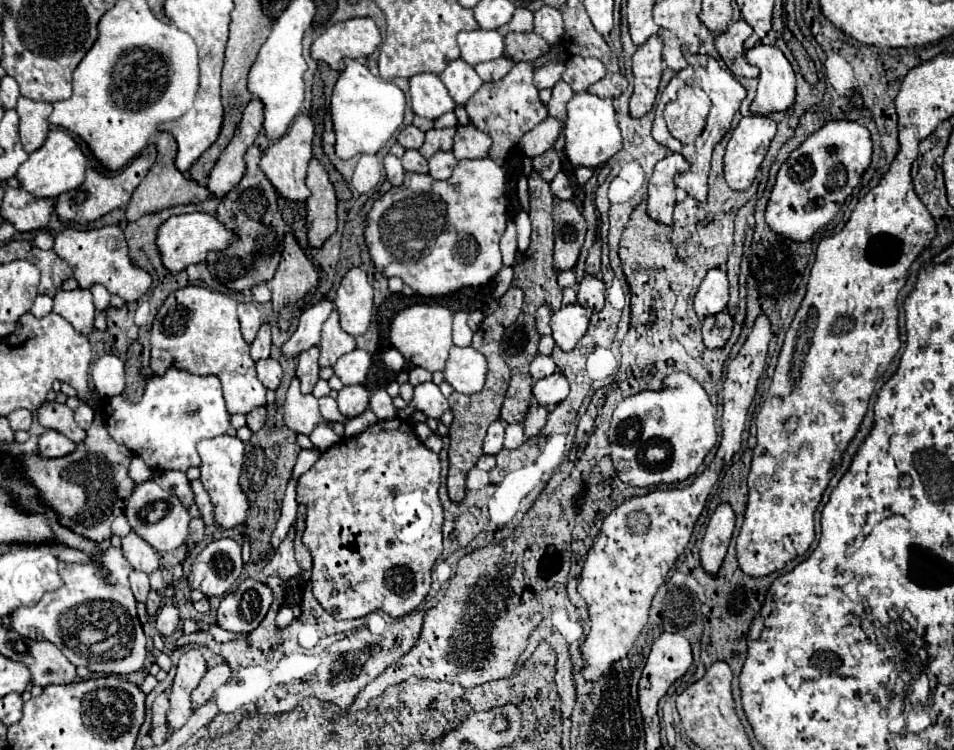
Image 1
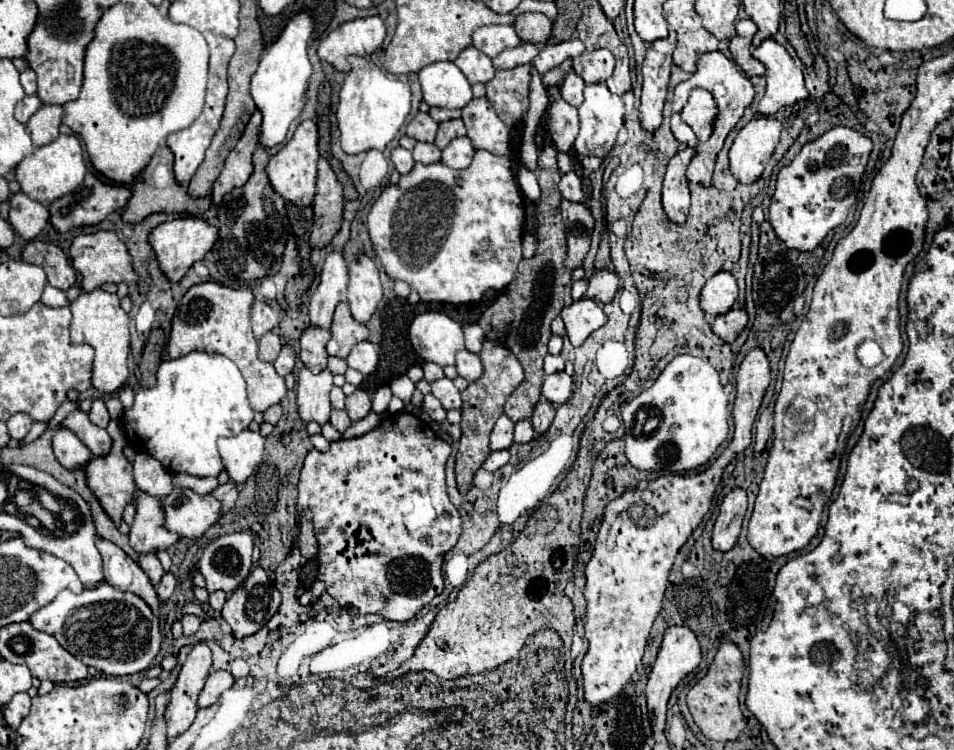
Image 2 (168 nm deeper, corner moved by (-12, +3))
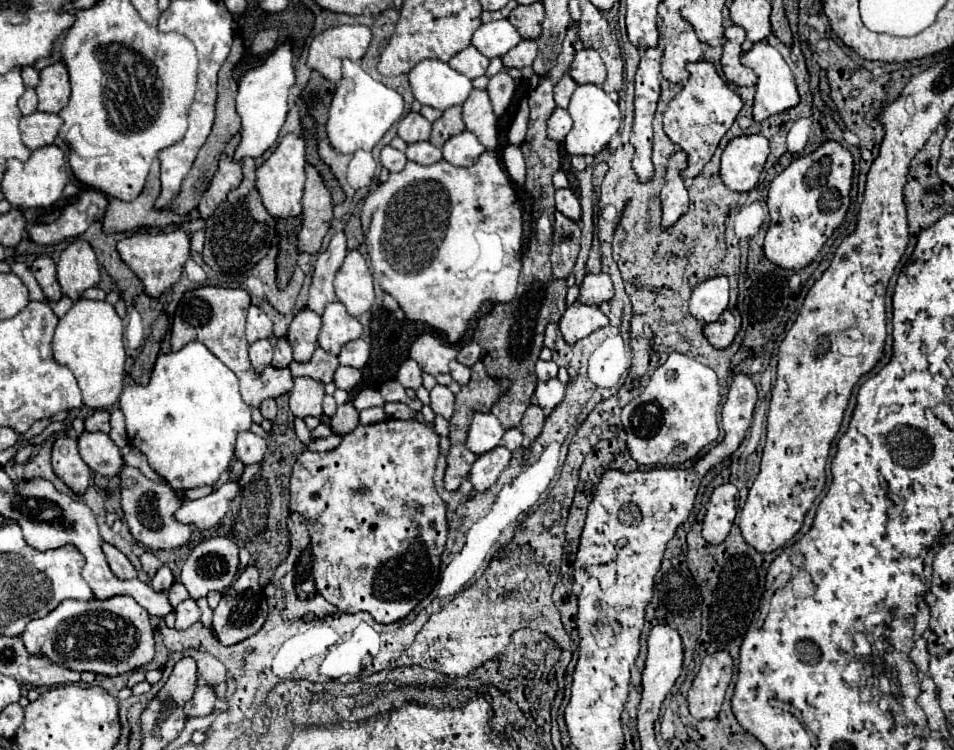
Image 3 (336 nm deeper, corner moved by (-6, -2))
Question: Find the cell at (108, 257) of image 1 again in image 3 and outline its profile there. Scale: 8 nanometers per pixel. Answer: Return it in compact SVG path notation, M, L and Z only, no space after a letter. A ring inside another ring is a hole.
M74 240L58 260L58 282L62 292L74 302L82 296L84 290L98 286L100 282L100 264L86 240Z

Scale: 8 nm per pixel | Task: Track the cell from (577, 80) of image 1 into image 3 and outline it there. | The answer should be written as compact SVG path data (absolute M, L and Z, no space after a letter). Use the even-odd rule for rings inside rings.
M580 50L570 66L570 76L576 84L596 84L602 86L606 80L606 68L596 50Z

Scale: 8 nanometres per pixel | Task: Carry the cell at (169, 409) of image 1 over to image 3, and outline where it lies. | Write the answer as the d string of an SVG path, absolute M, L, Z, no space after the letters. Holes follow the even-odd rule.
M190 342L178 352L158 356L150 382L146 386L126 386L118 406L126 416L130 446L146 454L150 468L156 470L172 488L212 486L232 462L236 434L250 430L252 426L250 406L244 404L238 392L236 374L200 342Z

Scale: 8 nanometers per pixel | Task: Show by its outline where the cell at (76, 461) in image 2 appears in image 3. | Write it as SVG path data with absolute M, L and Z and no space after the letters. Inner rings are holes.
M60 436L52 446L52 468L56 476L70 486L76 494L82 494L90 484L90 468L78 454L76 440Z

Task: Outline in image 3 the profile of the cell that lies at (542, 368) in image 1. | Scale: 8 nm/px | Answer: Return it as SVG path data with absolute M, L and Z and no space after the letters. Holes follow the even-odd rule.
M538 360L536 362L536 376L540 378L540 380L550 380L550 378L556 378L556 374L558 374L558 366L556 366L556 362L544 362L544 360Z

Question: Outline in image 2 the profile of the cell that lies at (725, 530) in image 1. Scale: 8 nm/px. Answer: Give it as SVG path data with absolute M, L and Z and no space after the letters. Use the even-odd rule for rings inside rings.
M732 489L718 511L718 519L712 531L712 547L718 551L728 551L734 547L738 533L742 529L742 521L746 515L746 491Z

